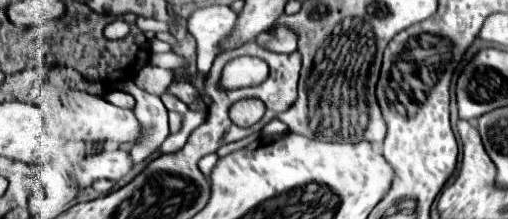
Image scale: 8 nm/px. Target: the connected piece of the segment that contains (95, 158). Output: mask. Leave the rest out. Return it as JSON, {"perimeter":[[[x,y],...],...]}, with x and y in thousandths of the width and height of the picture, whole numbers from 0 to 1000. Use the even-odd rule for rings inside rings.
{"perimeter":[[[248,680],[228,689],[201,689],[193,708],[181,708],[177,726],[165,726],[154,763],[142,772],[142,799],[157,826],[161,854],[181,845],[189,817],[240,817],[256,772],[264,763],[256,699]]]}

